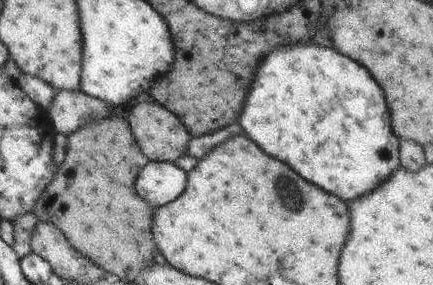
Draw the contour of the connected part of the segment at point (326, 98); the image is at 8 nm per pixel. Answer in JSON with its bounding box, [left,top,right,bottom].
[237,41,400,202]

